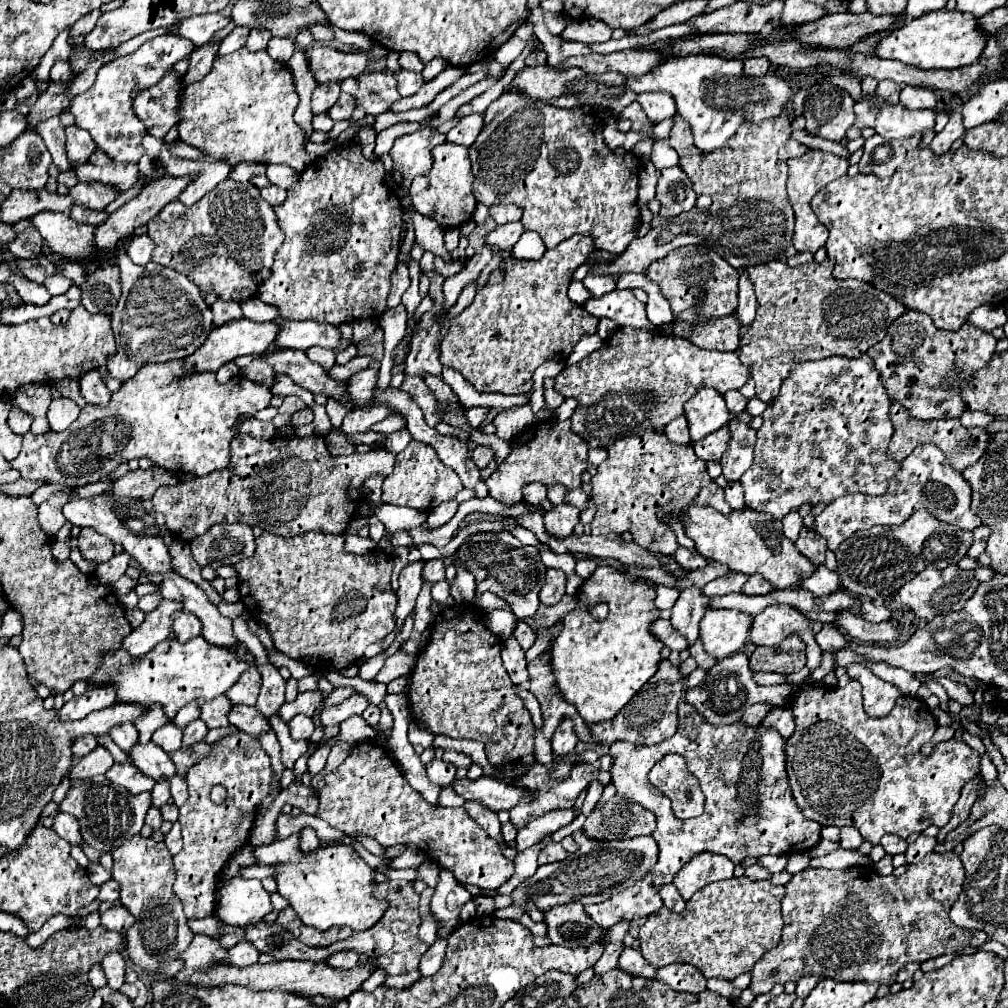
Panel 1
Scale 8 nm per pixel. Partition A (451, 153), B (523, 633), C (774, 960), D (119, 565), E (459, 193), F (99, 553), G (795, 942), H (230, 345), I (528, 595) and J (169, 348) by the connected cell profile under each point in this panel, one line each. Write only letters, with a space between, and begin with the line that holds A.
A E
B
C G
D
F
H
I
J

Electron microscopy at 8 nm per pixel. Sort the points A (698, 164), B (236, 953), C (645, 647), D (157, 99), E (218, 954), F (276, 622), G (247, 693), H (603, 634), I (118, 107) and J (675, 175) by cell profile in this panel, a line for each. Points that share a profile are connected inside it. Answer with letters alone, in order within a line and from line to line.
A
B
C H
D
E
F
G
I
J

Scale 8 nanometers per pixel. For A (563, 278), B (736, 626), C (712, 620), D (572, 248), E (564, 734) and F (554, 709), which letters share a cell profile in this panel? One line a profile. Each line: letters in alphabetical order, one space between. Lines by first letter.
A D
B C
E
F

